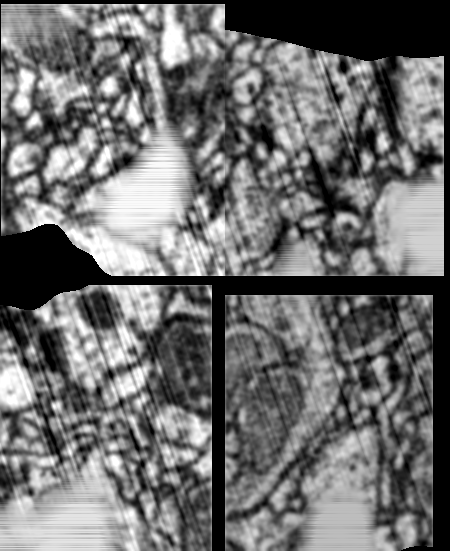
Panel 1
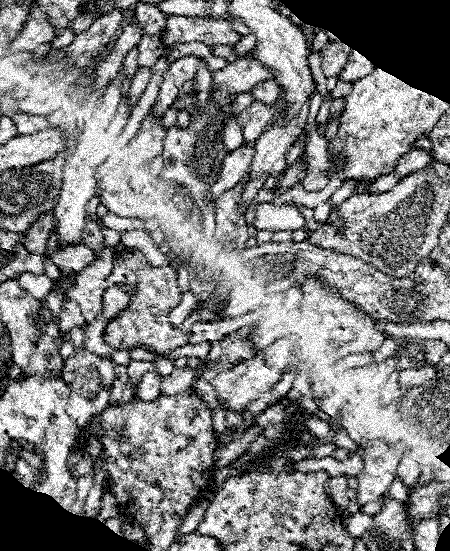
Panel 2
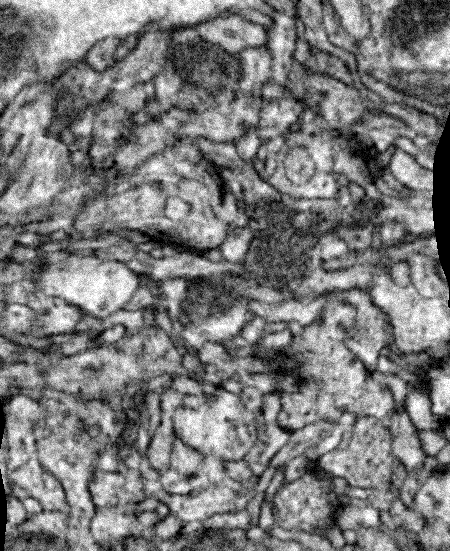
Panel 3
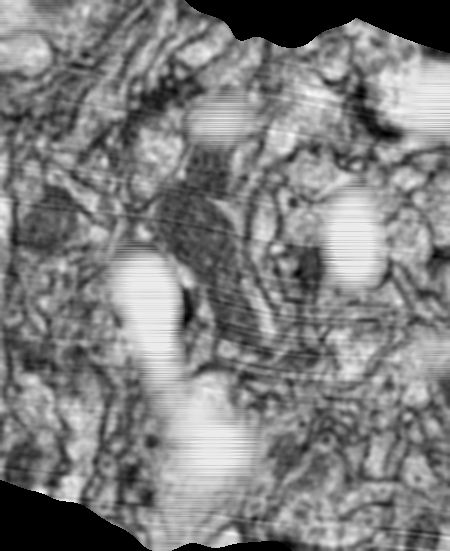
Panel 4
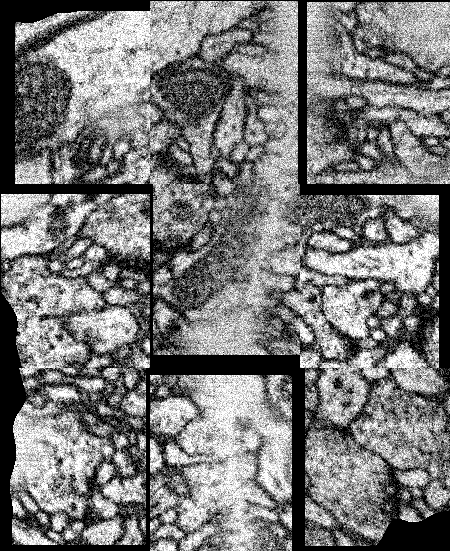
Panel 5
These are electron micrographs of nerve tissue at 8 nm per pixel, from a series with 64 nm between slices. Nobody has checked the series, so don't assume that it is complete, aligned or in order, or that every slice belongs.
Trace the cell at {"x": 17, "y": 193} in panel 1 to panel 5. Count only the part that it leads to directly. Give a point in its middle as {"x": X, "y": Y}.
{"x": 374, "y": 232}

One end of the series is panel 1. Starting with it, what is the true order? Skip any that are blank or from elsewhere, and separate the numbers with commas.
1, 2, 5, 4, 3

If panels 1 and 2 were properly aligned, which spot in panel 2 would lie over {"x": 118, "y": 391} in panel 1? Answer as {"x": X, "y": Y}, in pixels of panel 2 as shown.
{"x": 49, "y": 373}

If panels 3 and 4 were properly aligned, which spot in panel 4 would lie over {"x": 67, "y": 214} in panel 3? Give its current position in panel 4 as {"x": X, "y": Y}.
{"x": 106, "y": 402}

